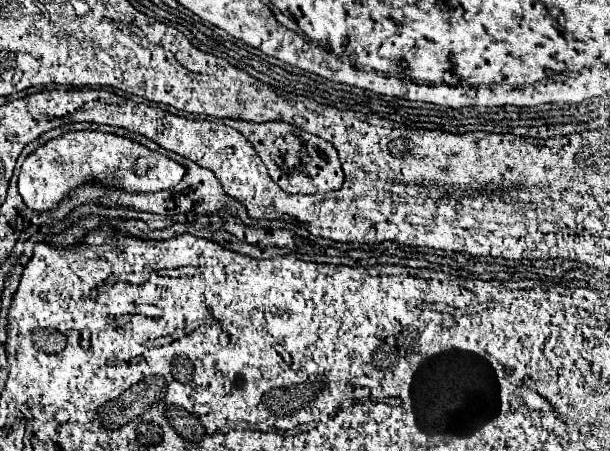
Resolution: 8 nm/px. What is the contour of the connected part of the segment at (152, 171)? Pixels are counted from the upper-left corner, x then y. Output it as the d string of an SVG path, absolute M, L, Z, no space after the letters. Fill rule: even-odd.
M68 131L34 149L20 169L20 195L34 211L48 211L84 181L94 179L106 187L122 187L126 191L162 191L180 183L184 167L176 161L150 151L134 139L104 131Z

